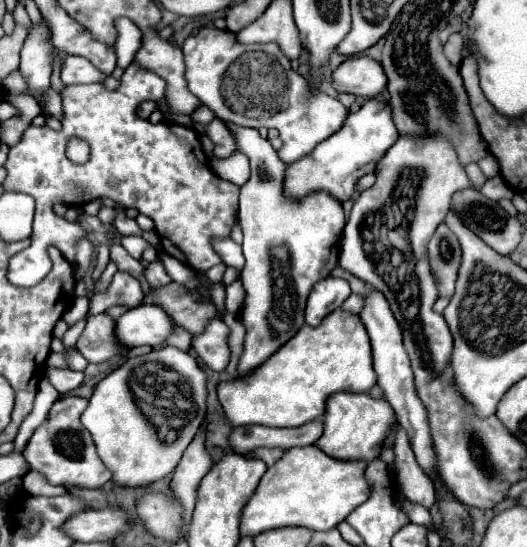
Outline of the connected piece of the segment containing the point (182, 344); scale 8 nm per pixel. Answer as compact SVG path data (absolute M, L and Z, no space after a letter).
M176 324L176 328L174 328L176 332L172 332L172 336L168 336L168 340L164 342L164 344L160 344L160 346L156 346L154 350L160 350L160 348L166 348L166 346L174 346L174 348L178 348L178 350L184 350L184 352L190 352L190 332L184 332L184 328L178 328L178 324Z

